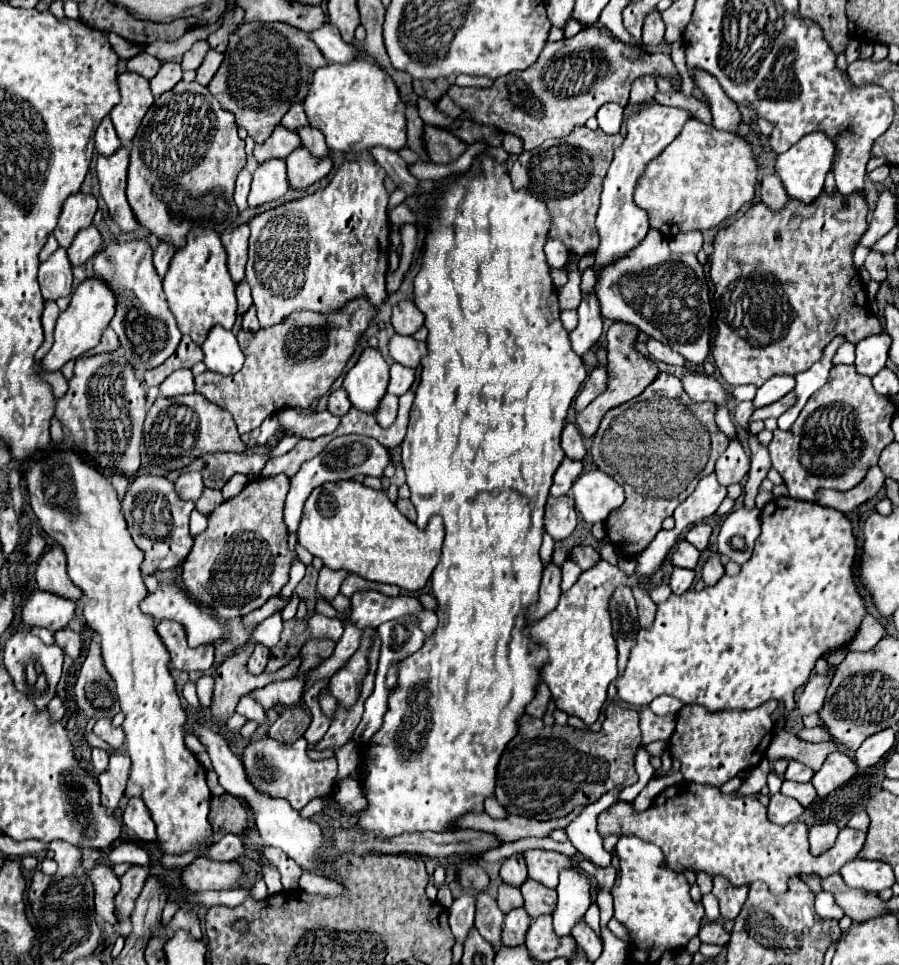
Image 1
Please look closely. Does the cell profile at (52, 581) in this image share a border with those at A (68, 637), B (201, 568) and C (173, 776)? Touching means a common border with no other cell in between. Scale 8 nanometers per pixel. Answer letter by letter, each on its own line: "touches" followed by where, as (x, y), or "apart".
A: apart
B: apart
C: touches (67, 571)

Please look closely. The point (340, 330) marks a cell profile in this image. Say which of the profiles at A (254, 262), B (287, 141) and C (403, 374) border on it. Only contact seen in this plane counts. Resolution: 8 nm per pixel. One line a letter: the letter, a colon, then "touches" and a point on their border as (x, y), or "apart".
A: touches (321, 313)
B: apart
C: apart

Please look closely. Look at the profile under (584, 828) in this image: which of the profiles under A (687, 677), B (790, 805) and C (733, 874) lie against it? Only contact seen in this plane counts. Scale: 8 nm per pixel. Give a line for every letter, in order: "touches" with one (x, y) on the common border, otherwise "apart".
A: apart
B: apart
C: touches (596, 820)

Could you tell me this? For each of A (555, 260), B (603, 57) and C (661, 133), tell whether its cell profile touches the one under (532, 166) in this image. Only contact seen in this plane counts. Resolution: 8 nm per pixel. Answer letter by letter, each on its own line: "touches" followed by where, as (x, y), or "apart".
A: touches (561, 242)
B: touches (555, 138)
C: touches (600, 194)

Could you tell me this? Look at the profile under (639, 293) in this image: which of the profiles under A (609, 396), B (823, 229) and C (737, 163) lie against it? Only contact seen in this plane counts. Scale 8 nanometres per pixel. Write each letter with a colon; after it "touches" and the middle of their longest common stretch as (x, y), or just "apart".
A: touches (628, 323)
B: touches (714, 323)
C: touches (660, 232)

